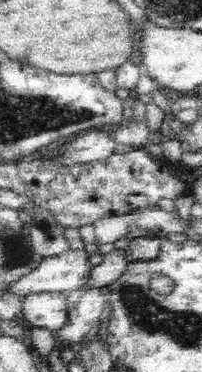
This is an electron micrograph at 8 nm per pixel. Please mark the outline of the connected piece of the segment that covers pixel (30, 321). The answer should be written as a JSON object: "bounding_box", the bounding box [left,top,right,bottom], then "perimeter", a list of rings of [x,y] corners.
{"bounding_box":[20,293,68,332],"perimeter":[[[35,293],[22,297],[20,319],[29,327],[60,332],[68,326],[68,305],[62,293]]]}

